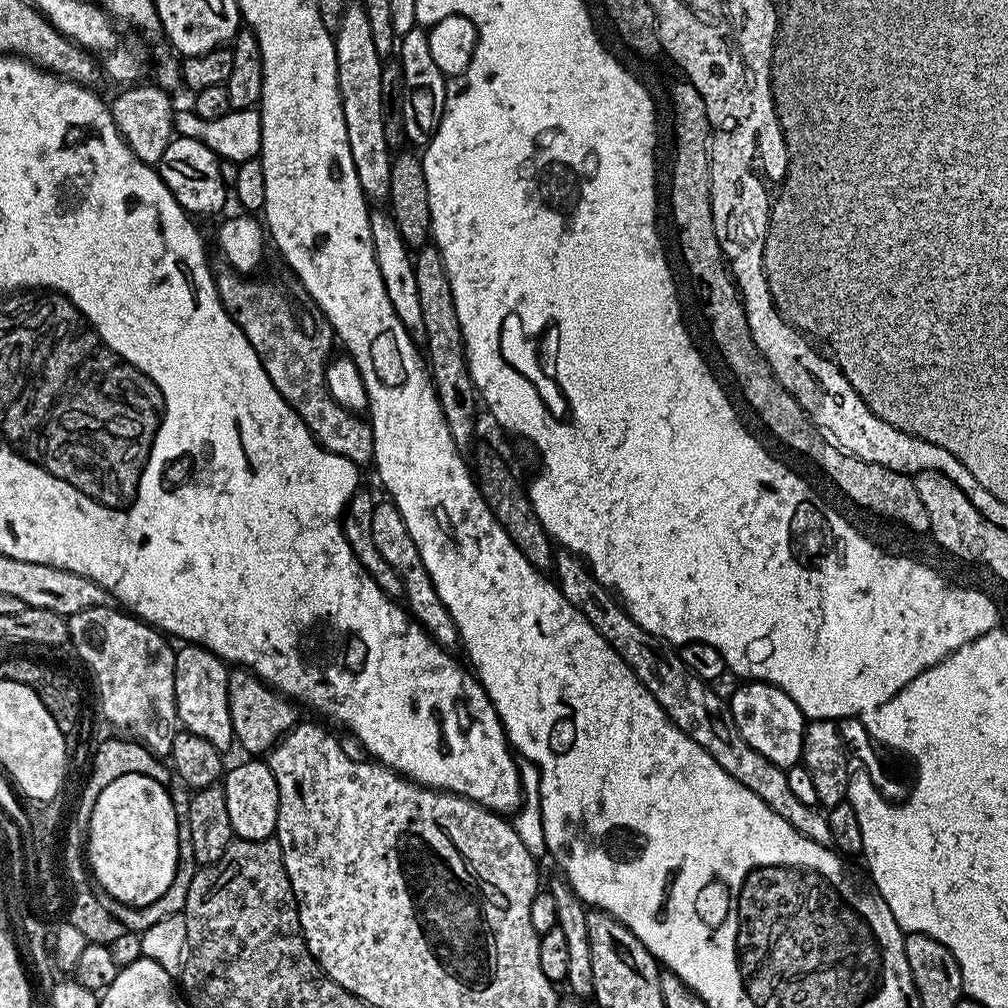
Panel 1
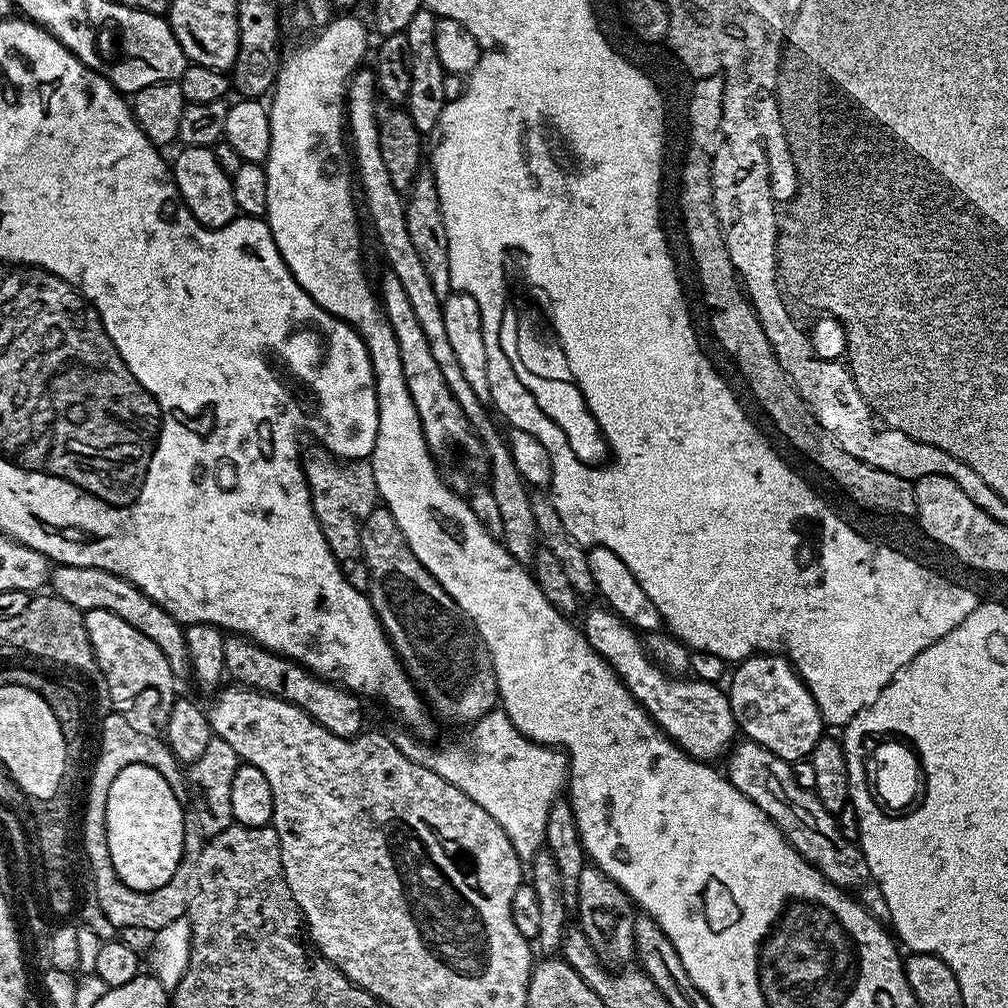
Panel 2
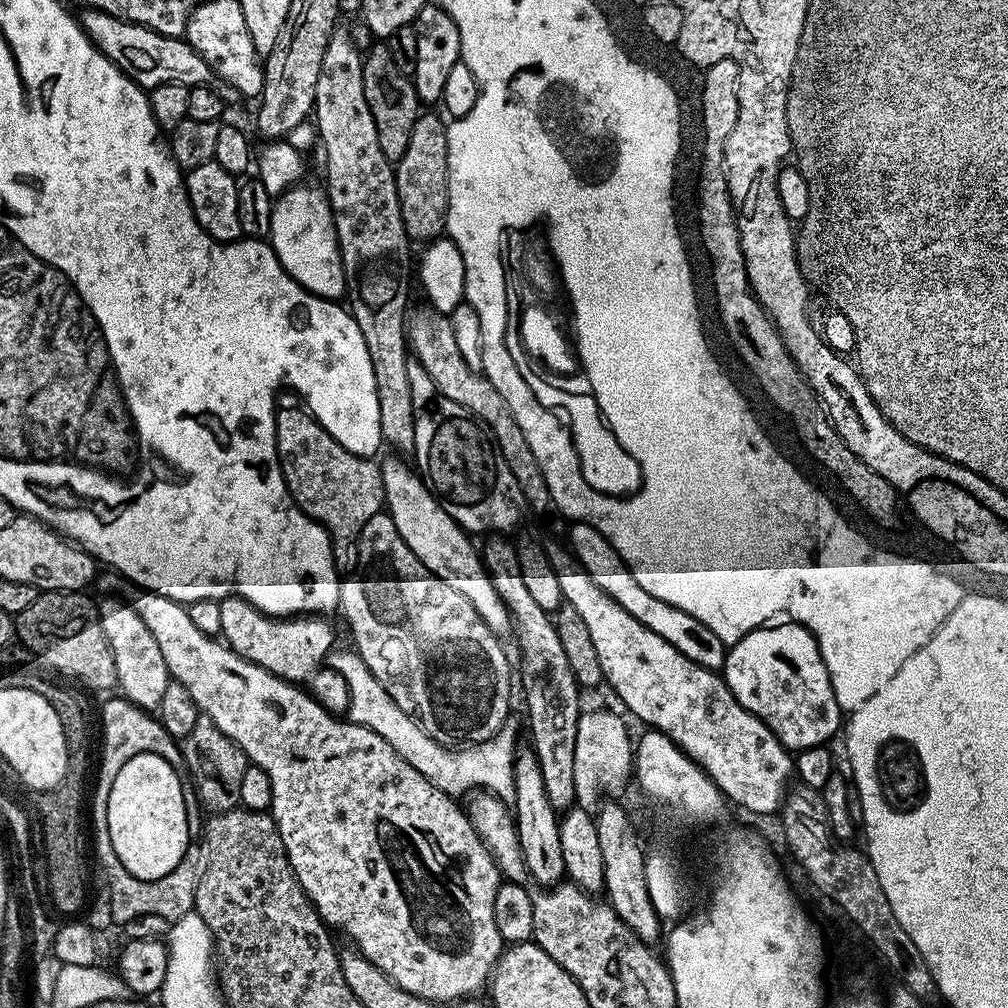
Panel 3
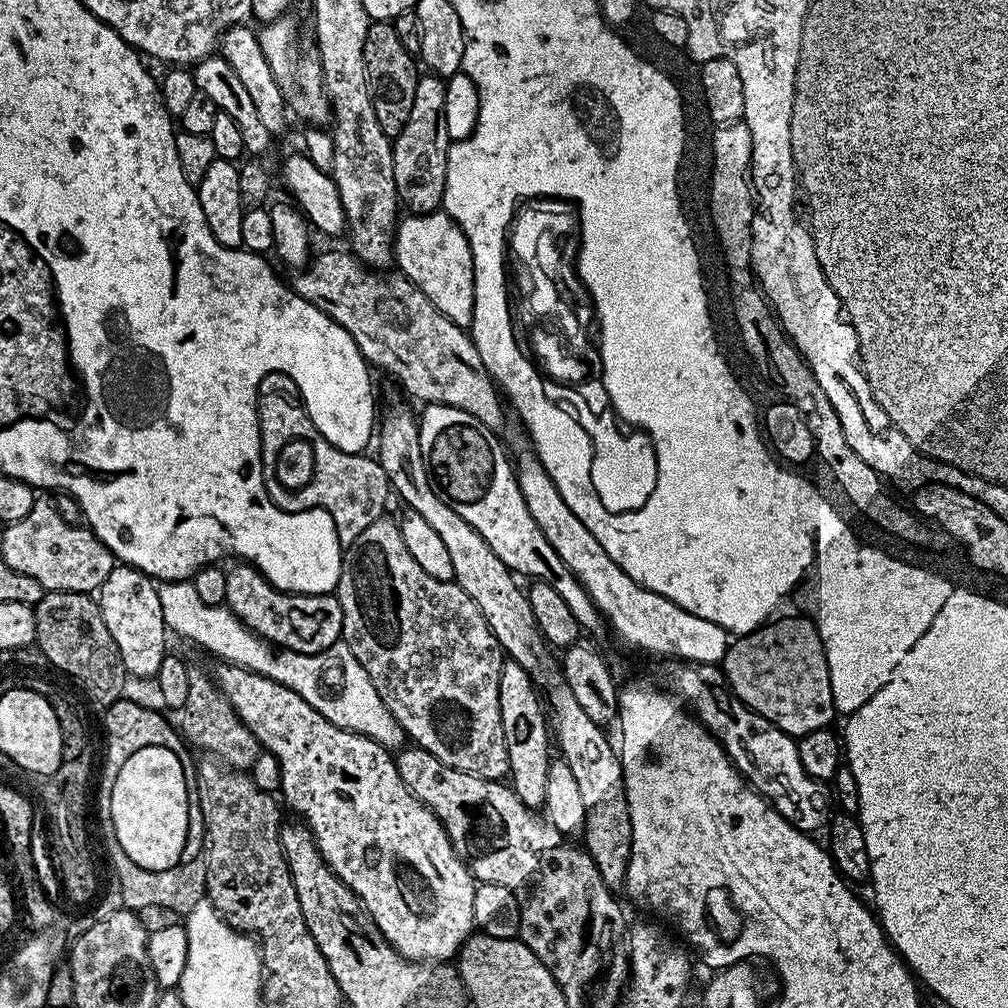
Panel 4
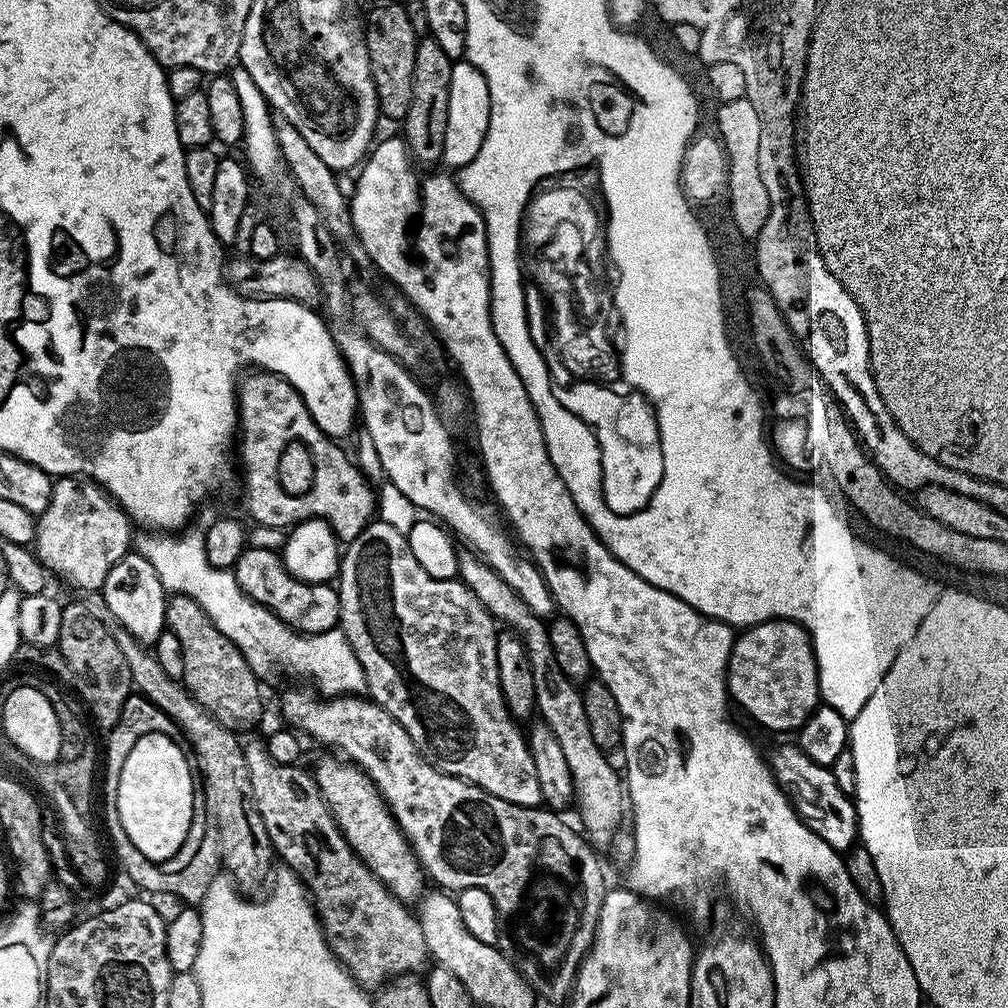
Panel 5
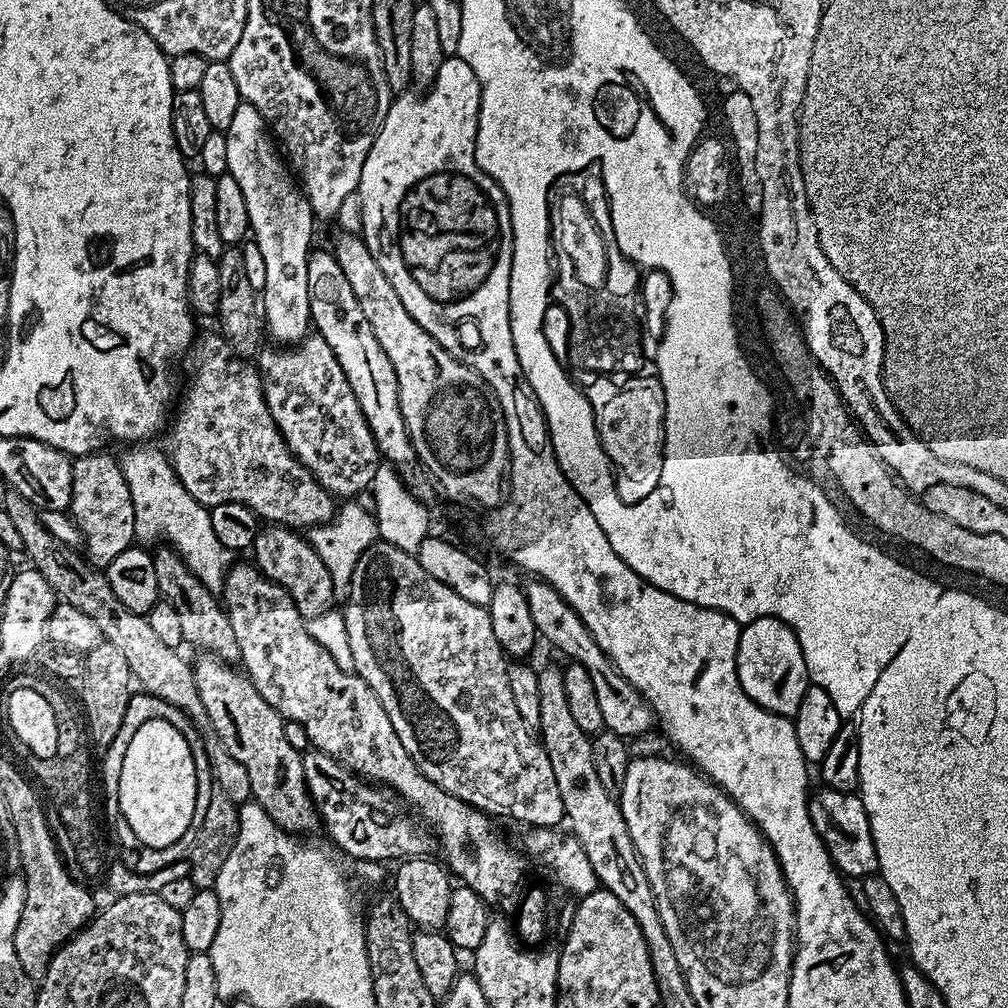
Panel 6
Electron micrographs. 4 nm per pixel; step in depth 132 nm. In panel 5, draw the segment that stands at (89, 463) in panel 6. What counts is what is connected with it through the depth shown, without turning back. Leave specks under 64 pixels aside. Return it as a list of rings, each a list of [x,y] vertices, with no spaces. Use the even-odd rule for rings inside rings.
[[[61,476],[53,483],[50,506],[41,512],[36,521],[36,538],[34,551],[44,567],[54,570],[64,580],[69,580],[74,587],[83,584],[102,586],[106,574],[123,556],[129,555],[130,545],[134,539],[134,525],[123,508],[100,487],[99,484],[82,476]]]

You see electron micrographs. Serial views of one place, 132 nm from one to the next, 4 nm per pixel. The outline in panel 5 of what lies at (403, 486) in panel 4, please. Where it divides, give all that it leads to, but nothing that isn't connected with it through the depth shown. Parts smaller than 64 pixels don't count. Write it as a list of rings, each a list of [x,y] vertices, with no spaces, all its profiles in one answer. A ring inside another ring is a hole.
[[[464,550],[459,553],[459,557],[459,579],[463,580],[464,585],[482,602],[482,606],[486,606],[486,610],[492,615],[493,620],[515,632],[526,646],[526,650],[530,654],[530,670],[534,670],[536,712],[539,719],[548,724],[550,730],[554,730],[554,736],[558,738],[558,746],[562,746],[562,754],[566,754],[566,763],[570,765],[570,774],[574,778],[574,786],[576,787],[575,803],[578,808],[580,804],[580,820],[584,823],[583,835],[593,849],[601,850],[600,848],[606,847],[607,844],[609,847],[621,831],[622,825],[620,823],[623,820],[625,823],[626,820],[626,784],[621,773],[619,776],[615,766],[608,761],[611,760],[609,753],[602,751],[598,742],[594,742],[594,738],[590,738],[590,722],[586,722],[586,706],[581,689],[573,680],[566,678],[566,674],[562,674],[562,666],[558,666],[558,661],[554,658],[554,646],[550,646],[548,624],[541,617],[533,614],[530,606],[526,606],[526,602],[518,594],[514,594],[514,590],[510,590],[510,586],[506,586],[506,582],[499,574],[485,560],[481,560],[475,552]]]

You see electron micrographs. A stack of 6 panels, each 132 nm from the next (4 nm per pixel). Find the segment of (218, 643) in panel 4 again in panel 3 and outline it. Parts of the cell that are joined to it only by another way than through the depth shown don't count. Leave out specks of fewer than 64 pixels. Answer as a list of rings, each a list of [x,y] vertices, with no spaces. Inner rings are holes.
[[[355,650],[338,652],[331,657],[330,666],[335,672],[342,674],[342,678],[346,678],[346,686],[350,686],[350,702],[346,716],[351,723],[361,724],[374,730],[374,734],[378,734],[393,748],[398,758],[410,762],[410,766],[414,766],[414,770],[418,770],[422,778],[426,778],[447,796],[460,798],[460,795],[463,797],[465,794],[483,790],[493,792],[499,800],[515,801],[514,766],[518,751],[516,739],[520,736],[520,728],[522,732],[521,721],[519,724],[515,718],[505,720],[498,734],[483,740],[480,744],[467,746],[440,744],[435,736],[430,735],[417,722],[415,716],[406,714],[406,710],[398,706],[398,702],[394,702],[394,698],[386,694],[386,690],[382,690],[382,682],[378,682],[378,678],[370,674],[359,652]]]

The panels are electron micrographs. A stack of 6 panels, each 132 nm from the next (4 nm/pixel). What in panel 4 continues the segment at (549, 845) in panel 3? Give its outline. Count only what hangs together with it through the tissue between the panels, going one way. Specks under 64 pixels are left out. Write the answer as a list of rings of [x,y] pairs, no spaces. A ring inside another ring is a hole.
[[[505,659],[502,674],[498,678],[498,711],[502,713],[502,734],[506,738],[510,787],[514,794],[518,794],[518,798],[522,798],[527,808],[543,809],[546,802],[546,774],[550,774],[554,759],[554,748],[550,743],[550,720],[541,693],[530,674],[526,674],[518,662],[510,659]]]

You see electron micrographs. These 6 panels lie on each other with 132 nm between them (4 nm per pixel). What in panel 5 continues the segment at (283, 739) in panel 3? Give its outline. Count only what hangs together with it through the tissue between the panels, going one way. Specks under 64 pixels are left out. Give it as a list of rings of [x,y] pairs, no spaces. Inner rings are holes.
[[[328,754],[325,760],[320,760],[314,767],[316,784],[320,787],[320,794],[324,801],[328,803],[328,809],[332,811],[332,817],[336,819],[336,825],[340,827],[340,833],[346,838],[348,845],[362,858],[362,862],[375,876],[380,879],[387,888],[395,894],[399,900],[405,902],[416,902],[425,895],[426,873],[423,865],[416,859],[416,854],[412,850],[411,844],[404,837],[404,832],[396,824],[392,817],[392,811],[384,803],[380,792],[376,788],[376,783],[351,762],[345,762],[335,755]]]

